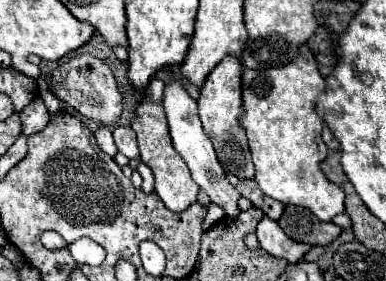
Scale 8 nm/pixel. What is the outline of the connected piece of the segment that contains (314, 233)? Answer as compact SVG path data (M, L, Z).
M287 205L277 223L291 239L309 245L329 245L341 233L341 227L335 223L323 223L311 211L297 205Z

